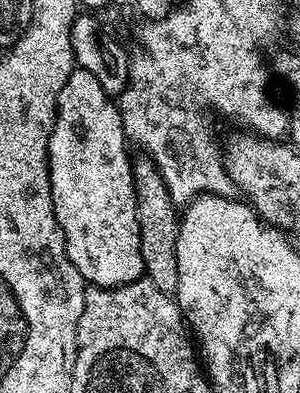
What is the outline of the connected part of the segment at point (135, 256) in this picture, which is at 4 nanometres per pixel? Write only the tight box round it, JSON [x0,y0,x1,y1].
[48,69,144,287]

